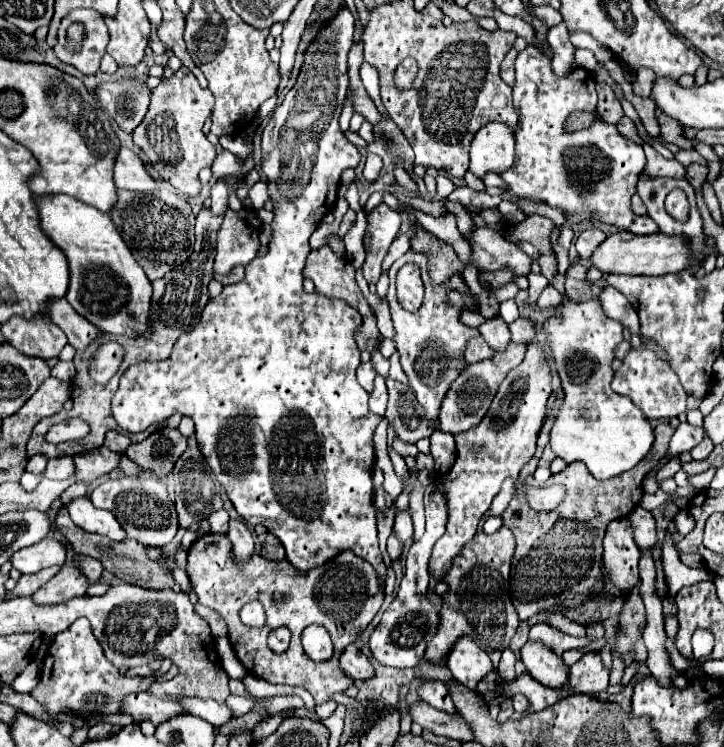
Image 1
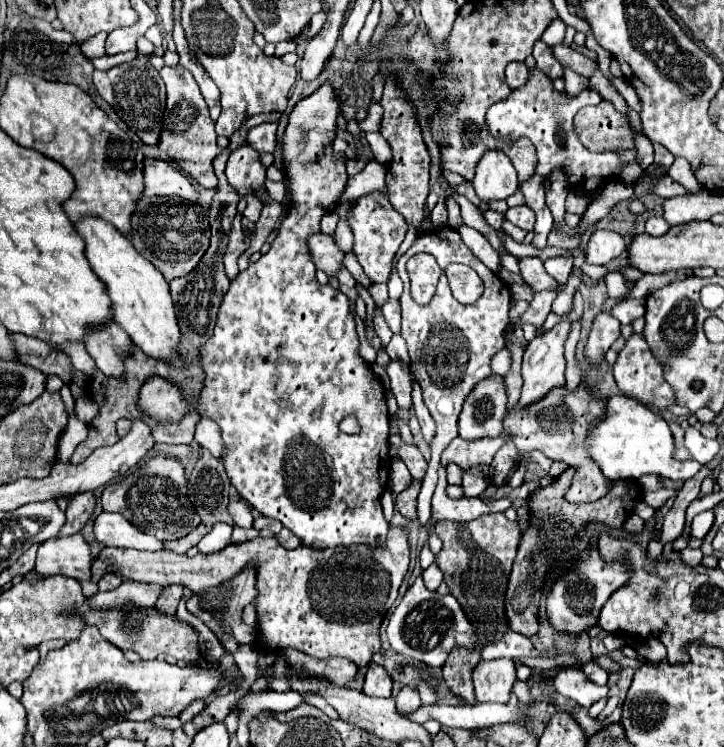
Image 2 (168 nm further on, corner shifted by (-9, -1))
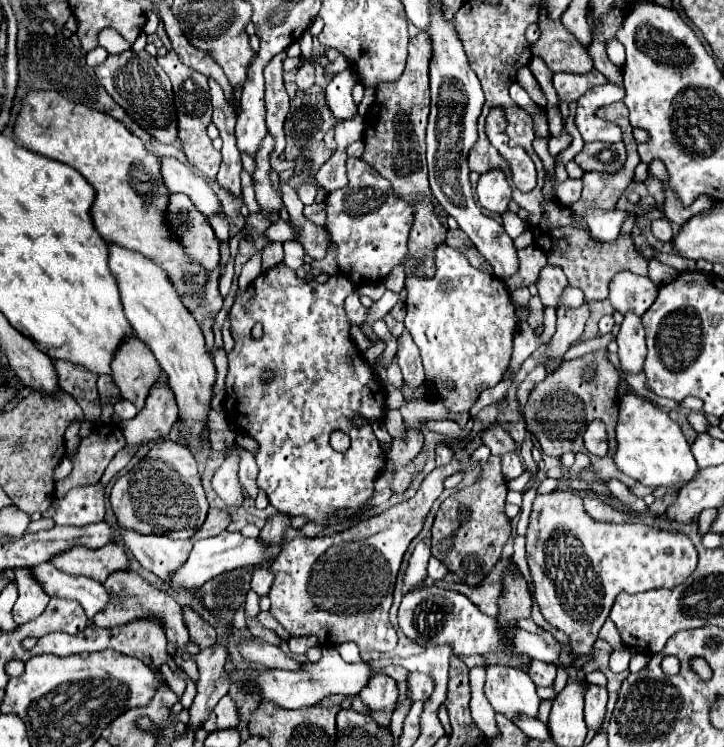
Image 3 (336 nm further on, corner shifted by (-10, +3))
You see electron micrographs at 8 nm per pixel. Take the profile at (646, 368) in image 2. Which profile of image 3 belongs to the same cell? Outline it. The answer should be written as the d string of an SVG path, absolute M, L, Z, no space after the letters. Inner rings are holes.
M632 311L624 313L624 321L620 325L616 341L618 341L620 369L630 373L640 373L646 353L646 341L644 341L644 325L636 313Z

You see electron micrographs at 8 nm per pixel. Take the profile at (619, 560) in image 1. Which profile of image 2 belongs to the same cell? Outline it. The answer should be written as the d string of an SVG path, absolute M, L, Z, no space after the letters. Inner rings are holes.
M631 515L631 517L623 523L623 531L635 533L635 535L643 533L643 527L645 527L645 521L643 521L641 517L637 517L637 515Z

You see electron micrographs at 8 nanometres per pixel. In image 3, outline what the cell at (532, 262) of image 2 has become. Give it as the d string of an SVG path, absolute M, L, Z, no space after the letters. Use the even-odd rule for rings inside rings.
M546 265L542 269L540 281L538 281L538 293L540 293L544 307L558 307L560 295L566 289L566 285L568 285L568 279L566 279L564 271L560 267Z

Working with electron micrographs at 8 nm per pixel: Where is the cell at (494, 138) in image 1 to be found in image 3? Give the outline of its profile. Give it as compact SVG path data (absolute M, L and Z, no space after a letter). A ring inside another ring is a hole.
M494 169L492 173L484 173L480 175L478 187L476 187L476 195L478 201L484 209L492 211L492 213L506 213L508 203L512 199L512 189L506 181L506 175L500 173L498 169Z

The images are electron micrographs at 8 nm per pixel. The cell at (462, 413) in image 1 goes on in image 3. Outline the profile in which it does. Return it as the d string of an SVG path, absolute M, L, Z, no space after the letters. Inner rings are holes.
M498 425L490 427L484 433L484 445L488 445L494 455L504 455L504 453L510 453L510 451L516 451L514 439Z

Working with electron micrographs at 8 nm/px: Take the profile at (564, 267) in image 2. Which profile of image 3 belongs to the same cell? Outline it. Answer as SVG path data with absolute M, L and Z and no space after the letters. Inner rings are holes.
M588 207L584 211L584 221L590 227L594 239L616 239L622 227L622 221L628 217L626 211L604 211L596 207Z

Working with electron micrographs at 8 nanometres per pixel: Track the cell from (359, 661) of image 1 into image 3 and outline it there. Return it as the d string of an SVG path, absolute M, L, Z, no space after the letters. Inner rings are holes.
M378 673L368 681L368 685L358 695L362 703L370 709L370 717L380 727L390 727L390 713L398 701L398 687L396 681L384 673Z

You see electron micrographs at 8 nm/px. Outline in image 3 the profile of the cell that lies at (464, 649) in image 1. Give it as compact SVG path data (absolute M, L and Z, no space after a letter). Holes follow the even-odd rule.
M492 665L486 669L486 697L496 713L502 713L506 719L520 715L538 717L540 697L532 679L522 669Z

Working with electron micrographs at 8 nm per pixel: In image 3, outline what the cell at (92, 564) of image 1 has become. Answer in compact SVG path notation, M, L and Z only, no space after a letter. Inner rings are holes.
M128 571L128 573L112 573L106 579L104 589L110 591L120 601L108 603L102 611L98 611L96 617L94 617L94 625L98 625L98 627L112 627L112 625L122 625L124 621L132 621L132 617L152 617L152 613L156 613L156 617L160 617L164 621L168 641L174 643L178 647L178 651L182 651L190 643L190 635L188 635L188 629L186 629L186 623L184 623L182 607L168 593L164 593L156 585L148 583L138 573L134 573L134 571Z

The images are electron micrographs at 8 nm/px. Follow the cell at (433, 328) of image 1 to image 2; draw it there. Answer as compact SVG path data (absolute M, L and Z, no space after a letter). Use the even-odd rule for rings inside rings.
M435 229L433 233L419 235L417 241L413 243L413 247L405 255L399 257L397 271L399 271L399 277L405 285L405 291L401 295L401 309L403 309L401 335L409 347L411 373L419 381L419 385L423 389L425 405L429 407L429 413L437 425L437 431L431 439L429 469L427 469L427 475L423 479L423 485L421 485L421 491L417 497L419 523L421 523L421 527L425 527L431 517L431 495L437 485L439 457L445 451L445 447L457 437L457 417L461 413L461 405L463 405L467 393L481 381L481 377L491 375L489 361L505 345L505 331L509 329L507 313L509 313L509 305L511 305L511 293L509 293L509 287L471 253L471 249L463 243L459 233L453 229ZM417 251L431 253L437 259L439 267L447 267L449 263L465 263L471 269L475 269L477 275L481 277L481 281L485 281L485 291L479 297L479 301L473 305L461 305L459 301L455 301L449 291L449 281L443 273L439 279L439 287L437 287L433 301L425 307L417 305L409 295L409 275L405 269L407 259L413 257L413 253L417 253Z

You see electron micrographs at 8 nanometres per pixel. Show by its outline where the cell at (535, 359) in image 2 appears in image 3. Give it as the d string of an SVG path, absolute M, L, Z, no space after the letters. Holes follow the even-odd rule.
M582 303L580 307L560 307L558 309L558 323L556 323L556 333L548 345L546 359L562 359L564 351L580 339L584 325L588 321L590 309L588 303Z

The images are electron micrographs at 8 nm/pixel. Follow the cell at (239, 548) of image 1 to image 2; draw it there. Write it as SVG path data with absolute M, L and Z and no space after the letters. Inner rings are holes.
M231 501L229 503L229 515L237 527L243 529L253 529L253 515L251 507L245 501Z

